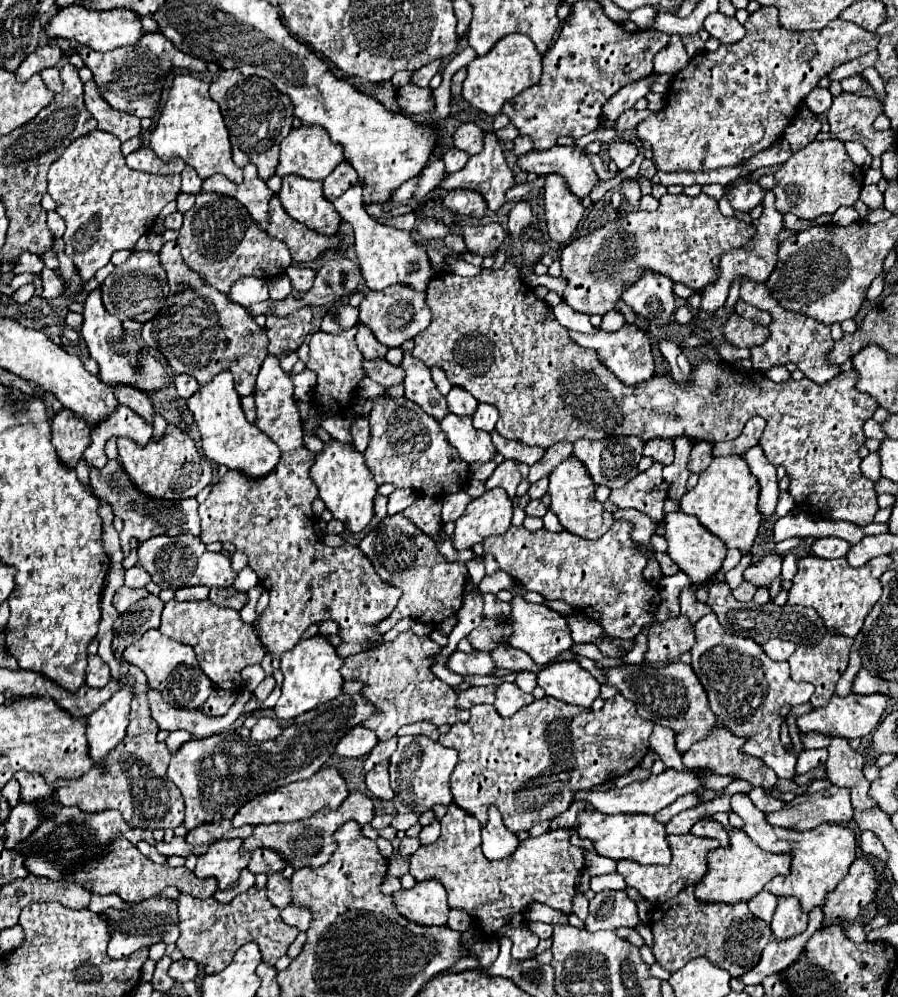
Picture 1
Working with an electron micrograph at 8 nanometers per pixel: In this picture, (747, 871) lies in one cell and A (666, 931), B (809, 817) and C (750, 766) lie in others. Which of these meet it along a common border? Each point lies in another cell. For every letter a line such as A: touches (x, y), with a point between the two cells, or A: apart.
A: touches (715, 902)
B: apart
C: apart

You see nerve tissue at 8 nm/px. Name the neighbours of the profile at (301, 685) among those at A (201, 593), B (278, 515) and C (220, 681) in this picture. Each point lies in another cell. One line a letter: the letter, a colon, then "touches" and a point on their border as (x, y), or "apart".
A: apart
B: touches (289, 649)
C: apart

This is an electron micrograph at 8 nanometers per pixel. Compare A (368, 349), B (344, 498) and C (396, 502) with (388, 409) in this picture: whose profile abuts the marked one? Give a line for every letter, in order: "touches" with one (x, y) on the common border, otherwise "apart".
A: apart
B: touches (369, 469)
C: touches (410, 489)

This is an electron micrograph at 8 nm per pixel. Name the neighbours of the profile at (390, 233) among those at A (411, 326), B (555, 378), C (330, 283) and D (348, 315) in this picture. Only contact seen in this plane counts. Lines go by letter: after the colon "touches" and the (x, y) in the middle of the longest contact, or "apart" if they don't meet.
A: touches (400, 285)
B: touches (430, 281)
C: touches (360, 272)
D: apart

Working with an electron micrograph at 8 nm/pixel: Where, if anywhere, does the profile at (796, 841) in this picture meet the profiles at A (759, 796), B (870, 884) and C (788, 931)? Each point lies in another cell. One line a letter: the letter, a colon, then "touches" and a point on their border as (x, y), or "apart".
A: touches (754, 804)
B: touches (838, 884)
C: touches (797, 902)

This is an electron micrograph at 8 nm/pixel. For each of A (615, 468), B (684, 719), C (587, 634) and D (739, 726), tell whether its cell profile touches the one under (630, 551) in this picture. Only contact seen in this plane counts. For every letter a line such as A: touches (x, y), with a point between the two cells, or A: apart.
A: apart
B: touches (664, 664)
C: touches (592, 621)
D: touches (694, 638)

